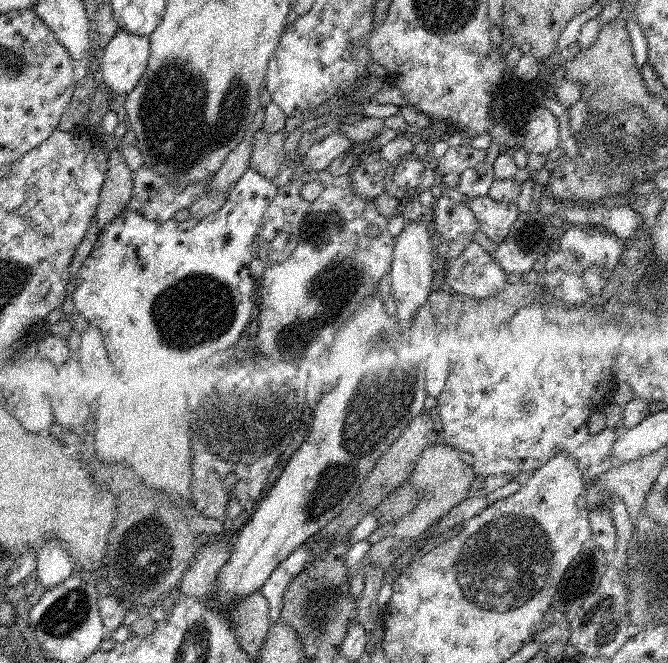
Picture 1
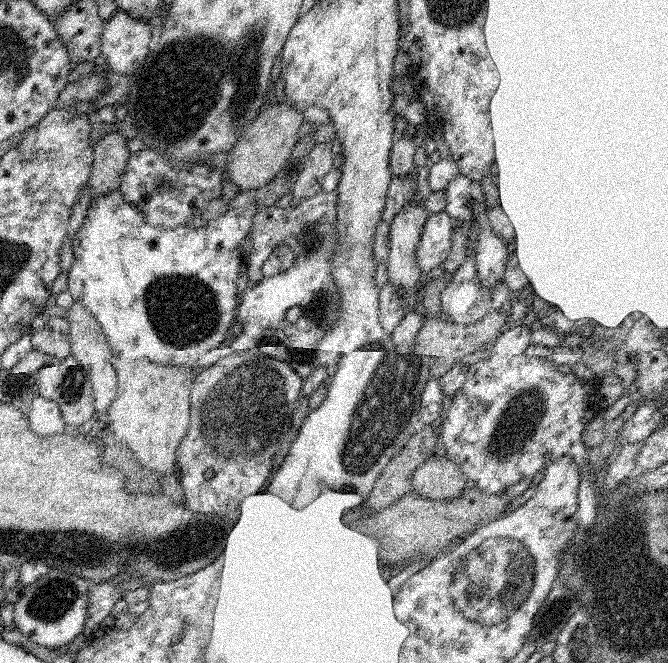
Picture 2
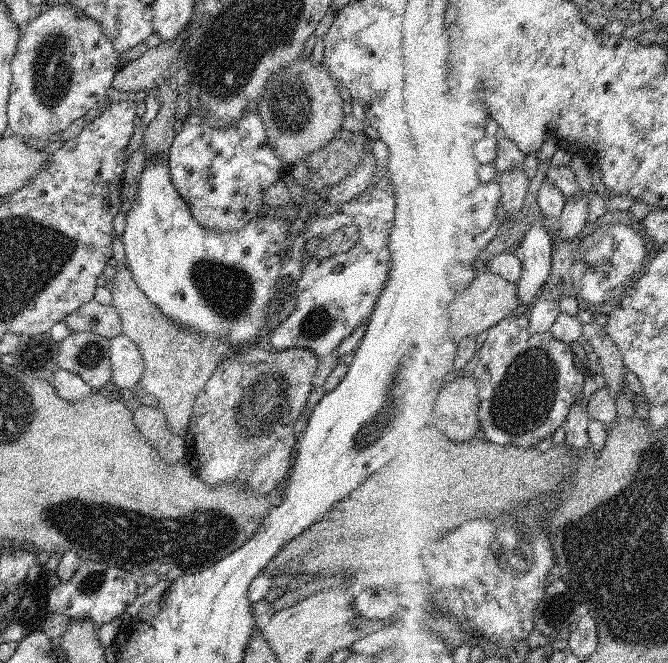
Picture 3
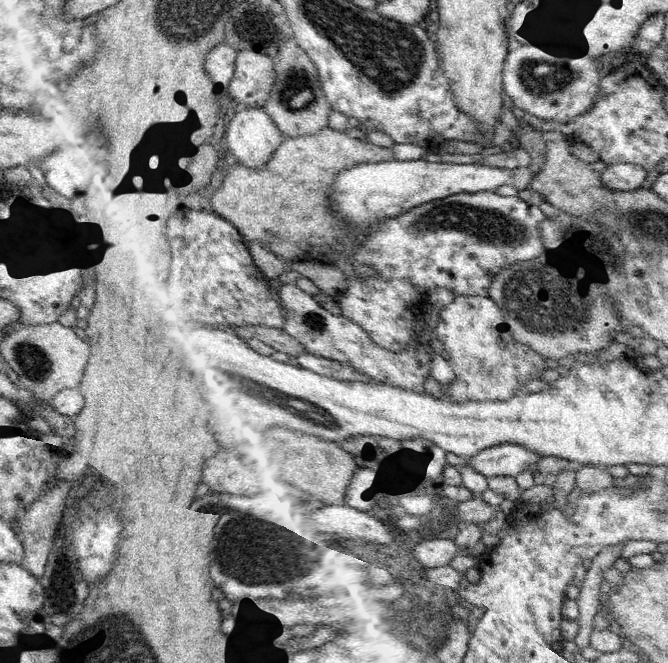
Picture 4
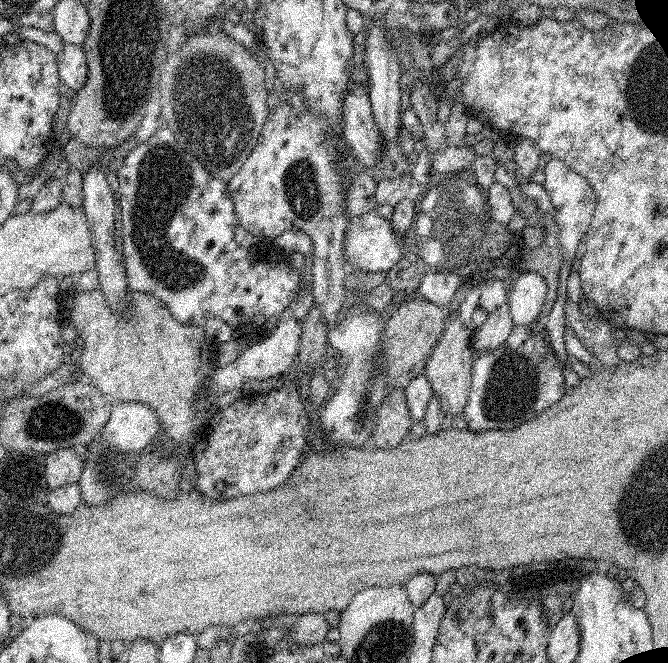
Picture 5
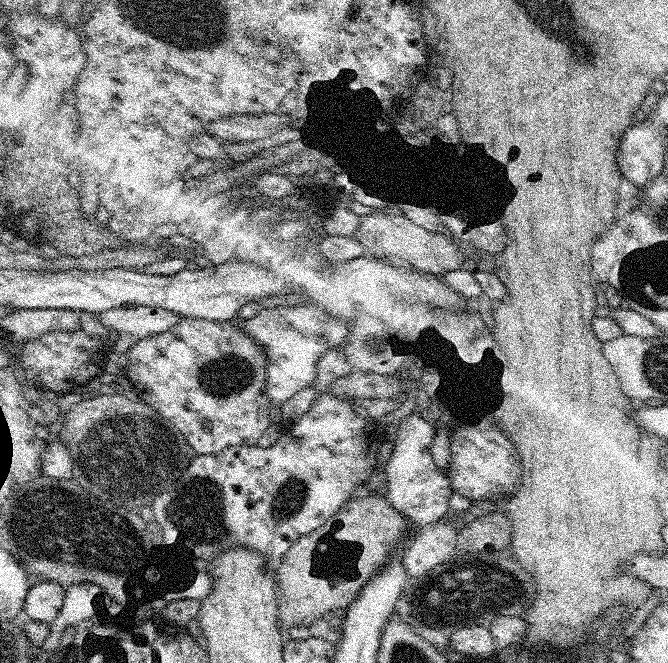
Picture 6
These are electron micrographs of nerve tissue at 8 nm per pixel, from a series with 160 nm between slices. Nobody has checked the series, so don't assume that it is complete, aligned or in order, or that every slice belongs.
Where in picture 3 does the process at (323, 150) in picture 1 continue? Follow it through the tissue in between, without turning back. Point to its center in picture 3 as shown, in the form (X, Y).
(356, 184)

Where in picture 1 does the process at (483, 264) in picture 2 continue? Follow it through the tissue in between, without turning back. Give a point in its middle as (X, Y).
(496, 220)

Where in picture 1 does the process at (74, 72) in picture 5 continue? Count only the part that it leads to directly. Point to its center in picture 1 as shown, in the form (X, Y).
(126, 58)

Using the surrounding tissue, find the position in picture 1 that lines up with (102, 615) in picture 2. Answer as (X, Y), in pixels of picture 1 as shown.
(124, 626)

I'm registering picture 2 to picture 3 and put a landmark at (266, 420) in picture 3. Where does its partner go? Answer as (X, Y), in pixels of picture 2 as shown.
(248, 425)

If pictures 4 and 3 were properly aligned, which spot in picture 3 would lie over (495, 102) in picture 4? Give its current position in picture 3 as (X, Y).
(67, 144)

